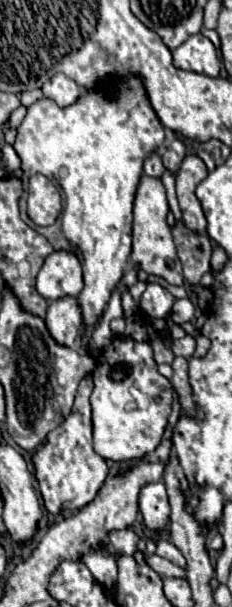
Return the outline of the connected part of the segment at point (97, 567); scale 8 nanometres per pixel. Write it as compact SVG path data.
M90 552L86 556L82 556L82 562L88 566L88 570L94 574L94 578L110 588L116 584L116 554L114 556L106 556L100 552Z

